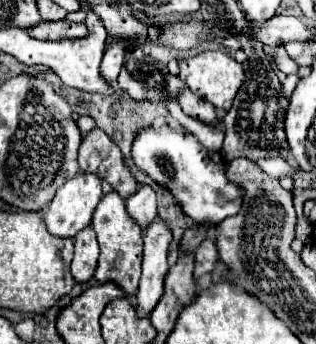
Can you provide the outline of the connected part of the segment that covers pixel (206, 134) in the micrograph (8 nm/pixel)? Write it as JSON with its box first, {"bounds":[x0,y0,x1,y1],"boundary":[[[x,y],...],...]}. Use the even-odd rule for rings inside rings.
{"bounds":[165,100,225,153],"boundary":[[[168,100],[165,104],[171,116],[188,129],[204,148],[214,153],[221,151],[225,133],[220,124],[208,126],[208,124],[185,115],[176,100]]]}

